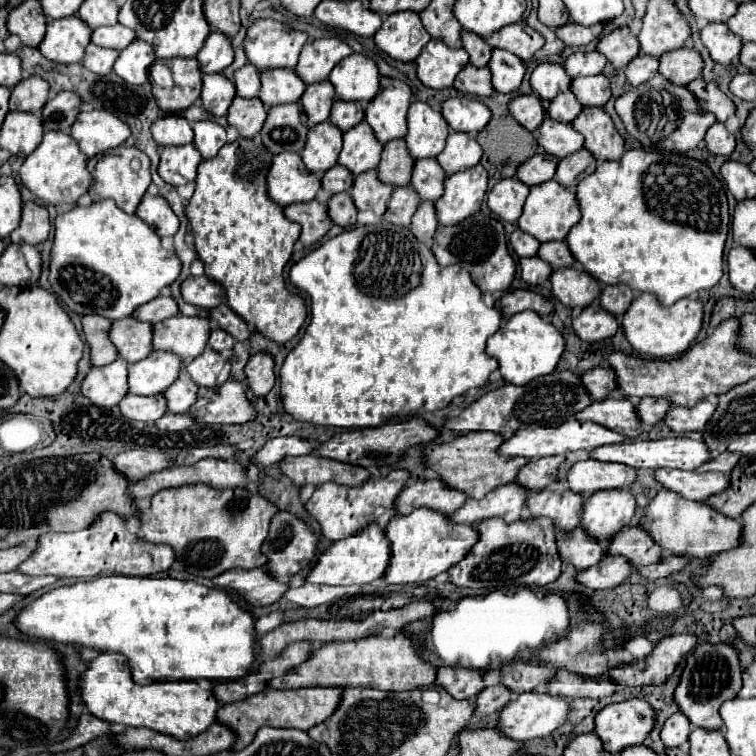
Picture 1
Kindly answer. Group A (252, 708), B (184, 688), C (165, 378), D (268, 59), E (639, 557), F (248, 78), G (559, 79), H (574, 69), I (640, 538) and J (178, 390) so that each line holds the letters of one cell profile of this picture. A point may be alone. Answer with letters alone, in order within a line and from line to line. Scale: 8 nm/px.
A
B
C
D
E I
F
G
H
J

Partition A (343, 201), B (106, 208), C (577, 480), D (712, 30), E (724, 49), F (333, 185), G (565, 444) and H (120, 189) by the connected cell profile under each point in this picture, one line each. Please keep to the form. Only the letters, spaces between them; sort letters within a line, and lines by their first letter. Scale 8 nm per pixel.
A
B
C
D E
F
G
H

